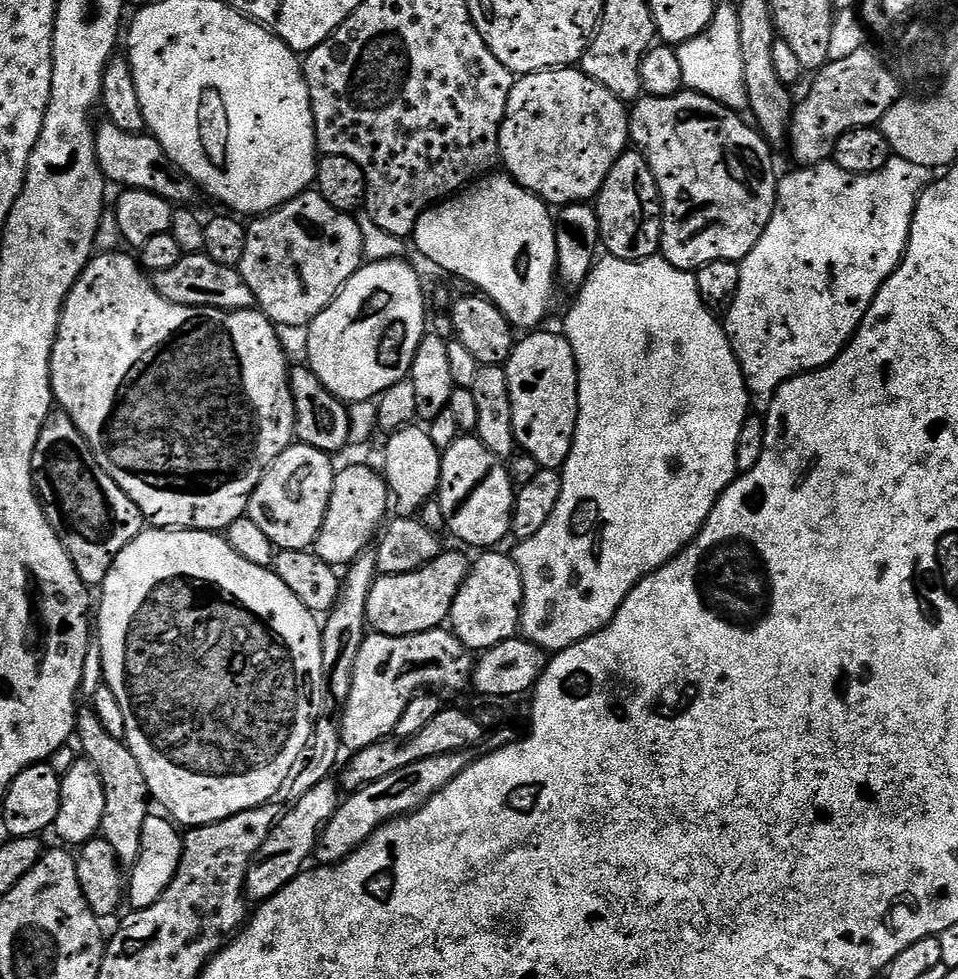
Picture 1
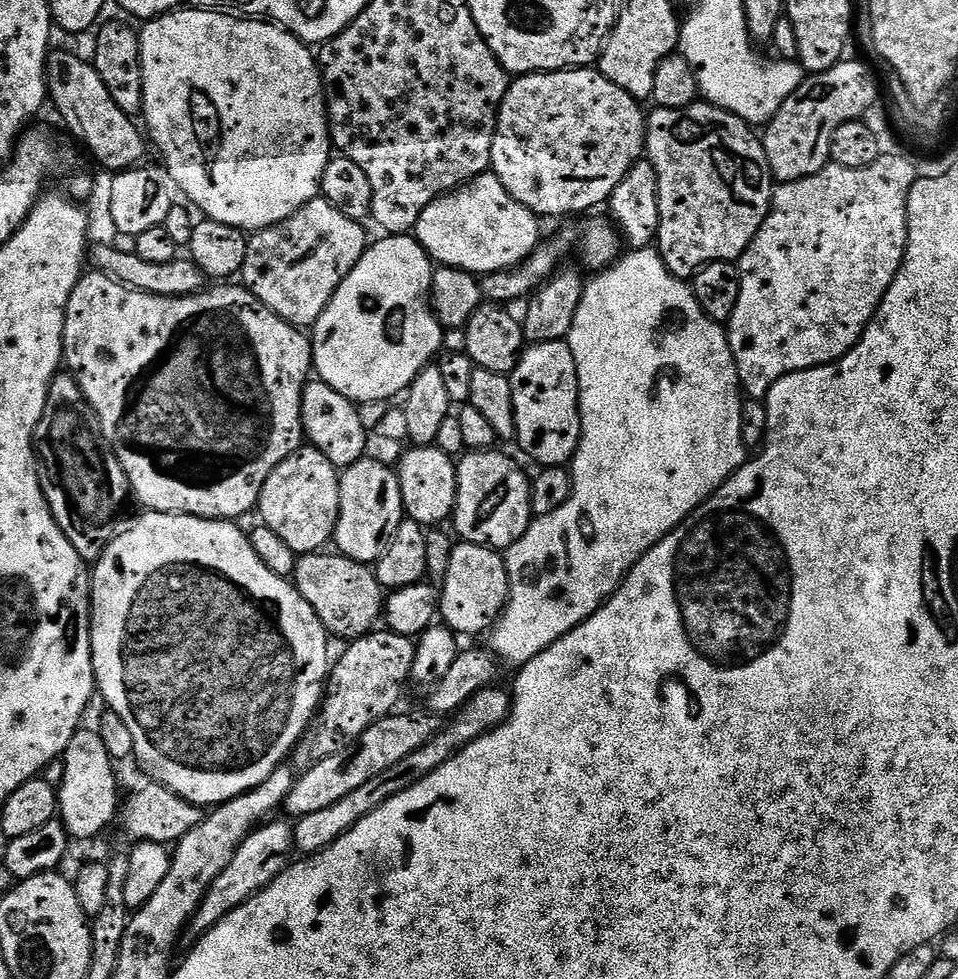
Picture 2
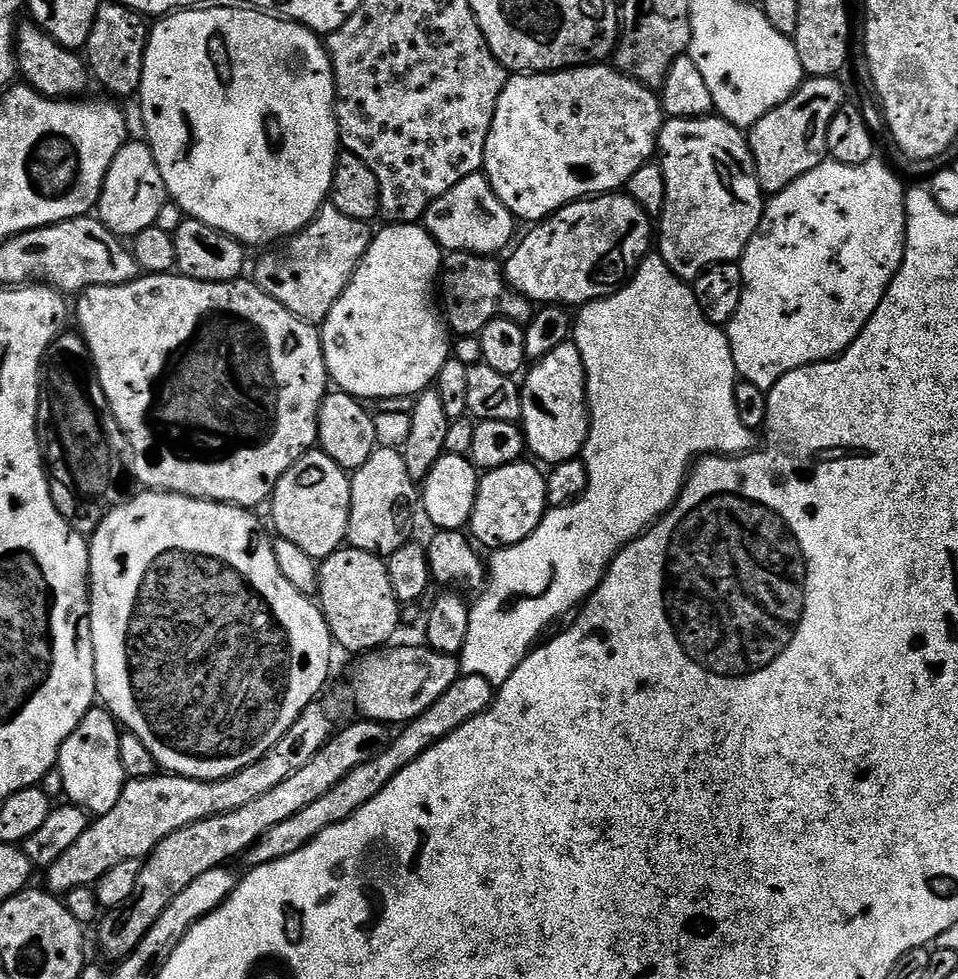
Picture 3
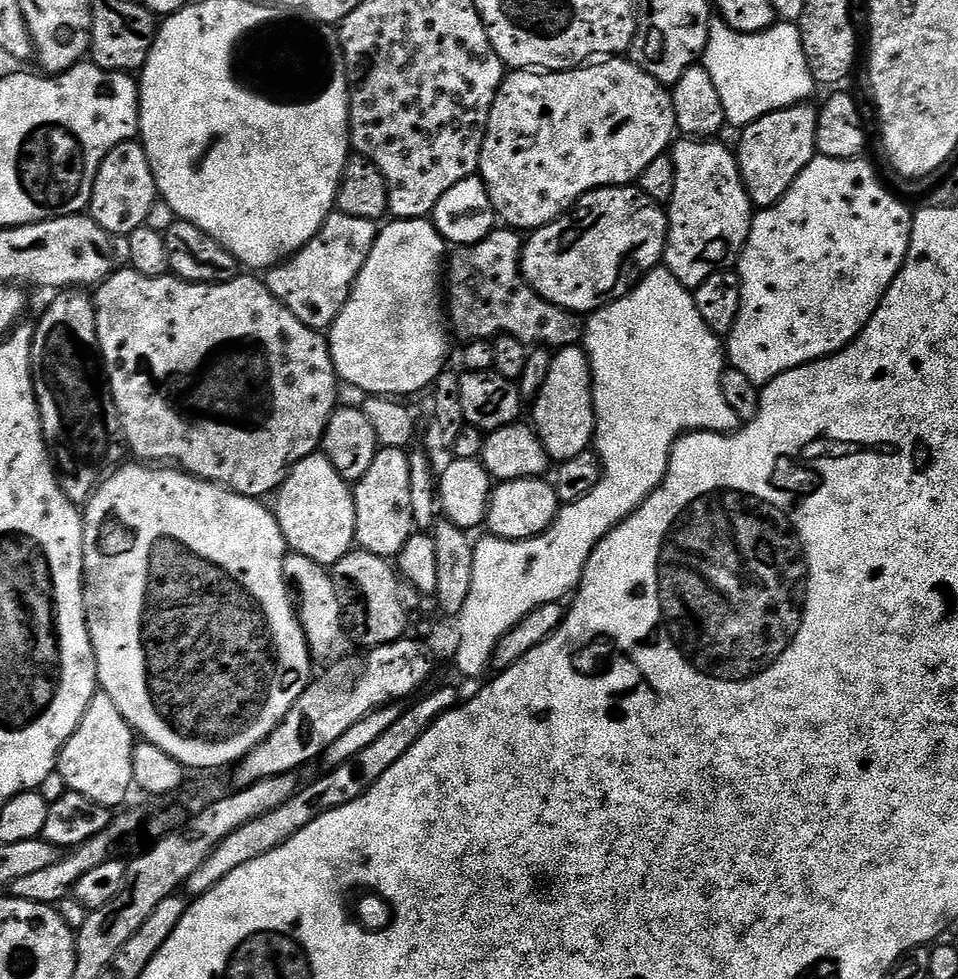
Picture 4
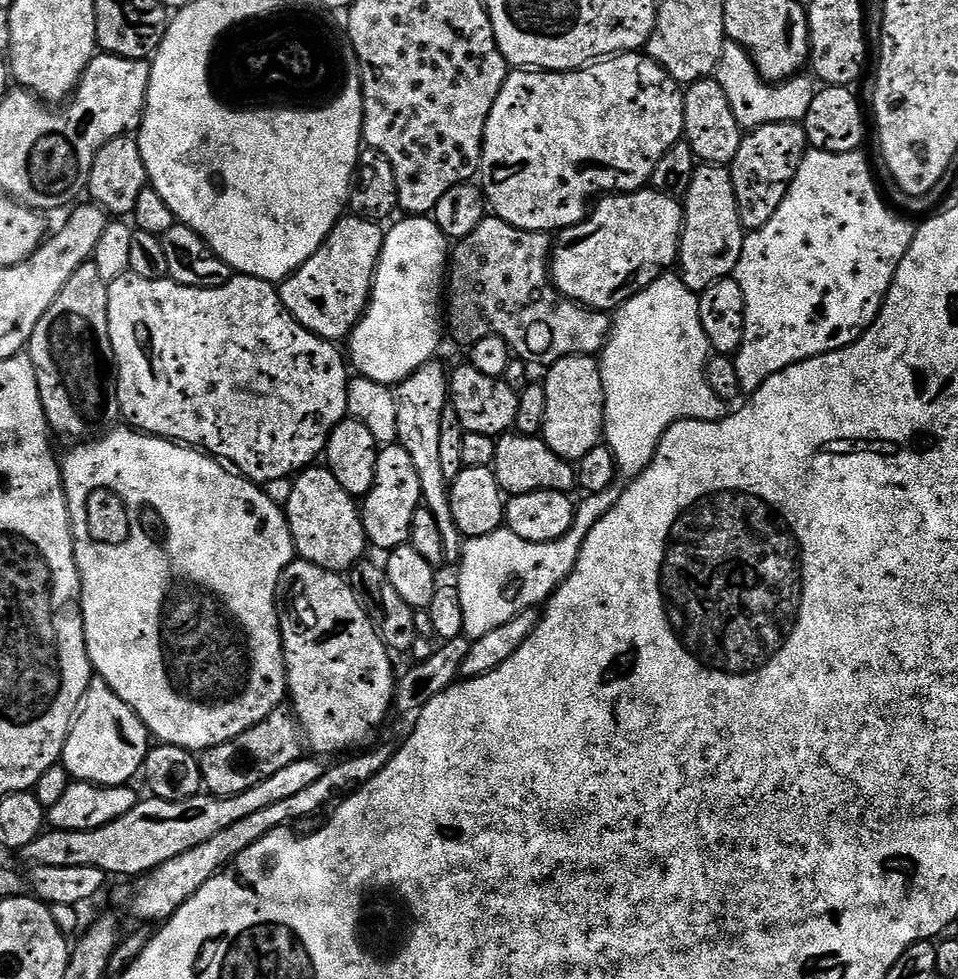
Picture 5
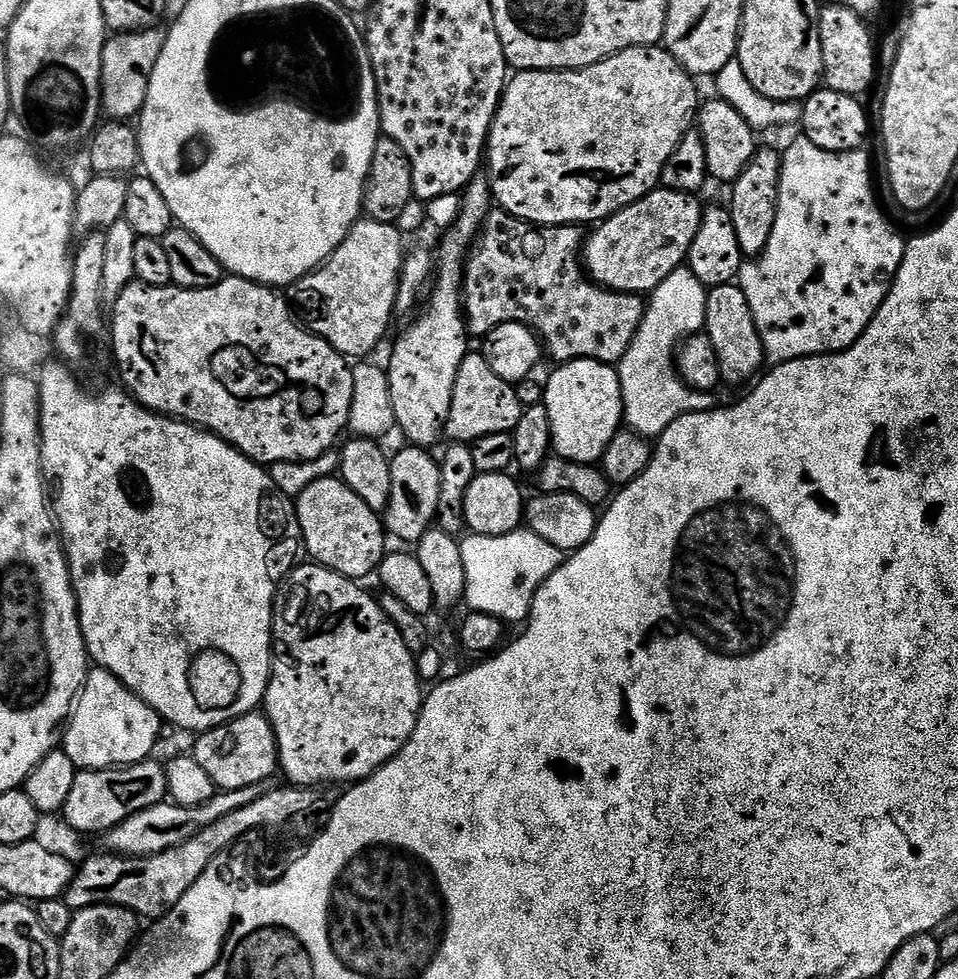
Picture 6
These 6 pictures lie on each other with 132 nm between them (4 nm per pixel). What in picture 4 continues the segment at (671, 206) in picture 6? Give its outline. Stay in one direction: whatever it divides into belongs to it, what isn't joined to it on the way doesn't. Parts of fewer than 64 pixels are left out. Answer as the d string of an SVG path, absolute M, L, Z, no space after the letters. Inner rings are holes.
M617 186L615 188L595 188L593 192L587 192L576 201L574 207L559 216L554 222L546 226L535 229L532 236L523 241L520 254L520 273L524 276L525 282L533 288L540 297L550 301L551 304L557 304L559 308L565 308L568 312L577 314L591 314L598 309L606 307L607 304L613 304L618 298L622 298L626 293L635 288L649 272L655 268L661 267L664 259L664 248L668 244L668 214L665 205L660 204L654 198L650 198L639 186Z

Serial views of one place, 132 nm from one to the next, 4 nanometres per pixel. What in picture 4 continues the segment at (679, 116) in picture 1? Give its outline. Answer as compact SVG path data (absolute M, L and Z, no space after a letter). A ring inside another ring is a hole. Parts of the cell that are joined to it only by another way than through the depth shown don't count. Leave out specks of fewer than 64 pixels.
M680 138L670 152L674 162L674 194L666 205L668 244L662 264L689 290L699 288L715 272L737 267L754 215L751 198L740 177L737 153L716 143L720 142L712 138Z

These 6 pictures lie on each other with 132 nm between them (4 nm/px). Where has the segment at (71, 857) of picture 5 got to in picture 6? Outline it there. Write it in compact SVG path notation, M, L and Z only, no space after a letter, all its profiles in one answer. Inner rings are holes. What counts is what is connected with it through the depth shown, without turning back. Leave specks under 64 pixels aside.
M264 784L246 786L242 790L230 790L229 792L220 790L210 798L210 802L202 802L202 806L182 806L171 802L155 804L126 818L126 822L103 833L103 851L118 856L153 856L162 850L170 850L189 840L206 826L212 826L214 822L218 822L218 818L224 818L226 814L232 814L234 810L248 806L250 802L257 800L265 790Z

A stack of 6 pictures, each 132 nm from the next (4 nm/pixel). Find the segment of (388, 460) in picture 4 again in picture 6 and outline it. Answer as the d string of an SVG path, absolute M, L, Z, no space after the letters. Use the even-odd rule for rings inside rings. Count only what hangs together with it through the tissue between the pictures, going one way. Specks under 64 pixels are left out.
M404 446L404 449L390 460L390 500L382 513L382 523L389 537L405 540L405 545L415 545L422 534L433 527L438 510L440 489L440 465L433 453L419 446Z

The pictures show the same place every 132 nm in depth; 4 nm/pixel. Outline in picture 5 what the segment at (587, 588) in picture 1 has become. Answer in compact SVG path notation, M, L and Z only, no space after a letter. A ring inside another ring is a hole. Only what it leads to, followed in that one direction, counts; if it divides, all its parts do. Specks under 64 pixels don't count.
M665 274L659 276L650 286L646 286L636 296L631 296L625 304L615 309L612 321L612 333L608 335L608 344L603 352L599 353L598 363L600 365L600 377L604 387L604 434L610 451L616 456L616 467L621 477L635 478L641 476L650 466L654 458L656 448L660 445L665 430L672 424L677 424L680 420L722 420L726 415L725 401L719 400L714 394L714 390L708 385L707 366L710 359L710 345L706 338L706 330L702 330L702 318L698 314L698 302L700 301L697 293L691 292L684 281L676 274ZM613 486L594 498L584 498L576 508L572 529L565 536L550 542L526 542L518 534L501 530L485 536L465 539L458 561L464 632L477 638L510 622L519 612L543 605L574 570L584 540L590 530L618 502L621 489Z

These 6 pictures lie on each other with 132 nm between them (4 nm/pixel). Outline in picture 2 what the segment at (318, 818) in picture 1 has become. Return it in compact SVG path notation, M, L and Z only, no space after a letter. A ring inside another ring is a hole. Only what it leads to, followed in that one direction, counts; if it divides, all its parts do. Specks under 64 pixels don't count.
M287 819L265 822L246 837L242 846L230 858L230 862L206 890L198 910L188 919L186 936L189 941L195 942L208 933L212 927L226 914L230 914L238 906L246 903L251 896L255 896L278 874L282 874L290 863L290 857L294 852L294 828Z

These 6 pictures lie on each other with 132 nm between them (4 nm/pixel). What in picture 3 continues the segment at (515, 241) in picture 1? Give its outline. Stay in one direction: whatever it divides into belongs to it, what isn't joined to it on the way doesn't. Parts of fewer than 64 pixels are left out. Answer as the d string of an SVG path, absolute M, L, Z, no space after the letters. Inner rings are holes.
M483 174L462 178L462 182L454 186L454 190L446 190L442 198L438 198L428 207L422 224L441 249L448 252L473 252L476 256L492 256L500 254L496 253L500 251L503 253L513 243L518 227L510 210L502 206L498 194L494 194L490 186L488 177Z

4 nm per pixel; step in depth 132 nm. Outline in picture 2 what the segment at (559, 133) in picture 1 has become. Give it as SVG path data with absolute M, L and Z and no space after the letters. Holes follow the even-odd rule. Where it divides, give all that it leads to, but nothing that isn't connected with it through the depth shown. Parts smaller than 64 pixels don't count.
M592 66L569 68L558 72L534 72L521 75L509 83L508 93L504 95L504 101L496 119L490 171L498 178L498 182L502 182L502 186L506 186L506 194L510 194L510 198L514 198L514 202L522 202L522 206L529 208L537 218L572 216L575 212L584 212L580 214L591 213L588 212L591 208L596 208L599 204L607 205L611 201L614 186L618 186L618 182L622 182L622 178L626 178L630 166L645 155L646 112L645 109L640 108L643 108L641 101L636 100L630 94L626 94L626 90L622 90L622 86L614 86L614 82L610 82L610 78L606 78Z

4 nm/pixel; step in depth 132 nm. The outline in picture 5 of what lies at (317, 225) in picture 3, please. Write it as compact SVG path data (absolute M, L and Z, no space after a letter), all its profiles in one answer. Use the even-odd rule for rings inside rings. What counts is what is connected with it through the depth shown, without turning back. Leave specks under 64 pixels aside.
M355 214L345 215L336 223L324 245L279 285L280 301L288 307L289 314L303 328L309 328L324 340L340 342L351 337L372 295L372 278L380 261L384 233L379 223Z

